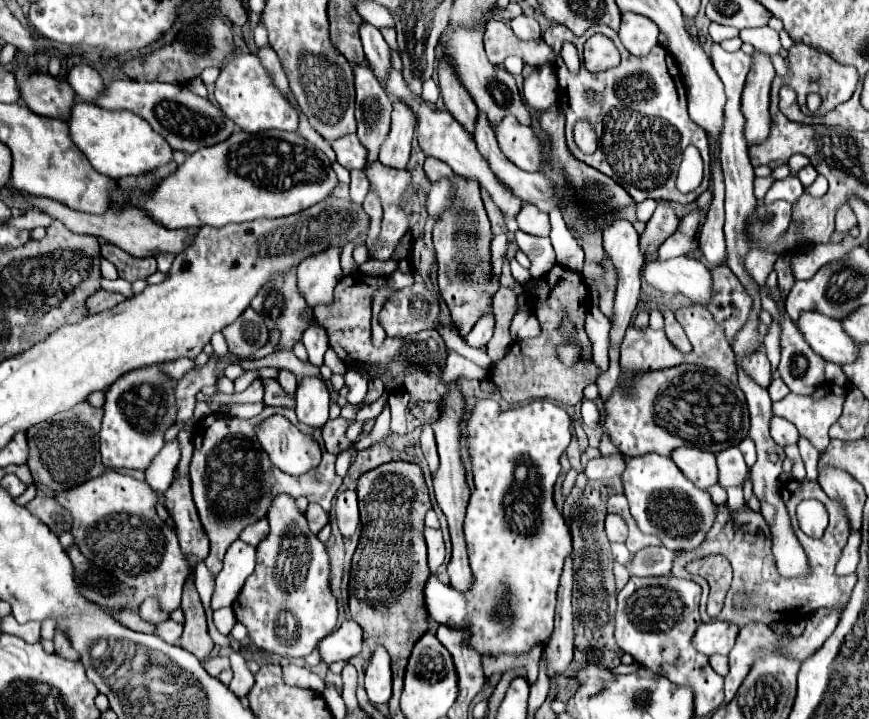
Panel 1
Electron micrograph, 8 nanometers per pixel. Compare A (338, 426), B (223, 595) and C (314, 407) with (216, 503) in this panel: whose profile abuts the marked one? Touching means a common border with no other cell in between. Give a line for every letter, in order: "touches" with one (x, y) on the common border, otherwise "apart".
A: touches (324, 446)
B: touches (224, 555)
C: touches (303, 423)

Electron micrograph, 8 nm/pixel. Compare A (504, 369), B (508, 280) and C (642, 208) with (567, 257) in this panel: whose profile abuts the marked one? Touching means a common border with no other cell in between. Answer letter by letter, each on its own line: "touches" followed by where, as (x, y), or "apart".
A: touches (568, 268)
B: apart
C: apart

